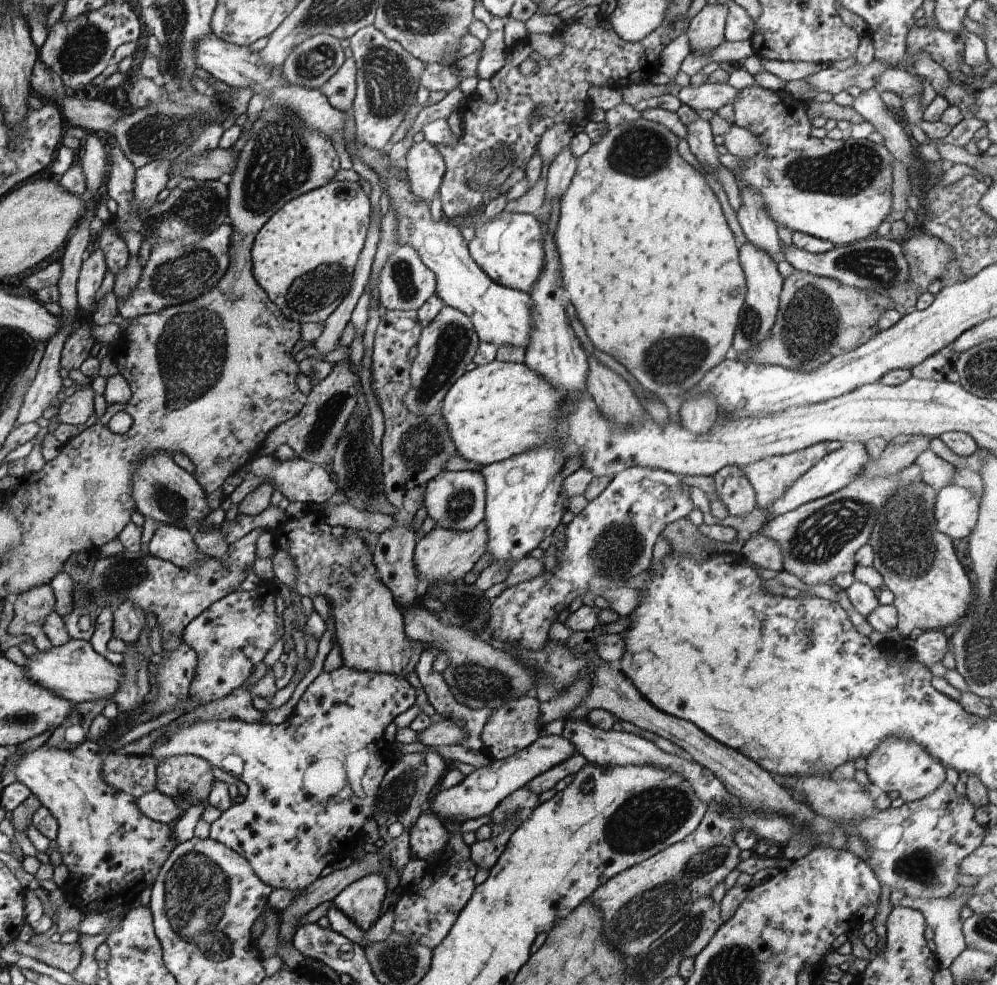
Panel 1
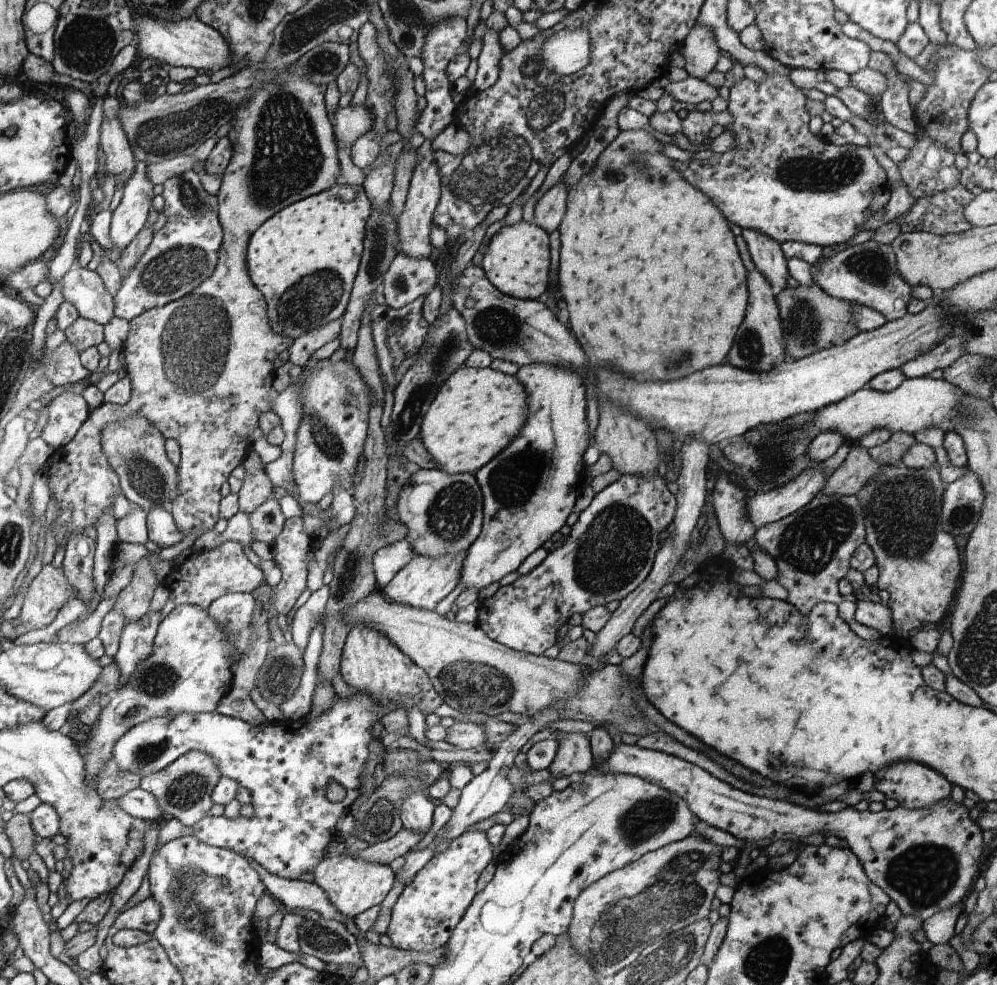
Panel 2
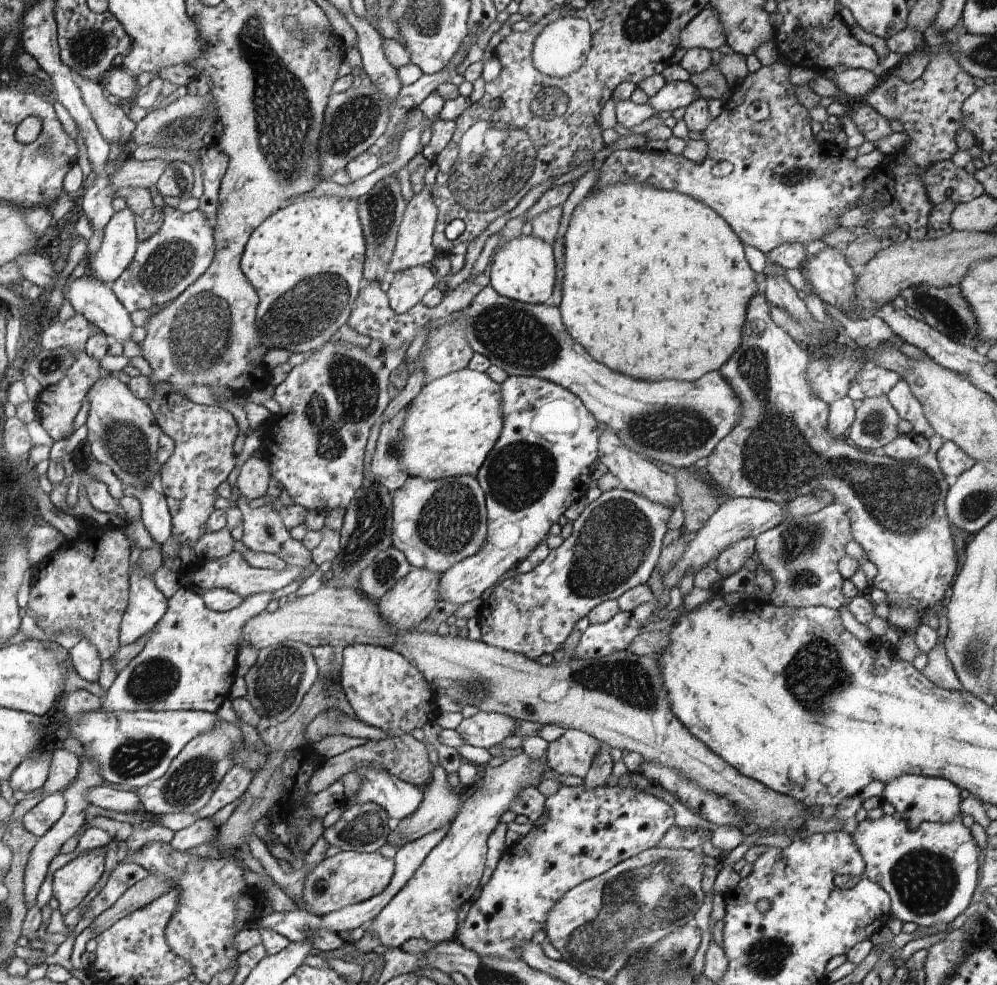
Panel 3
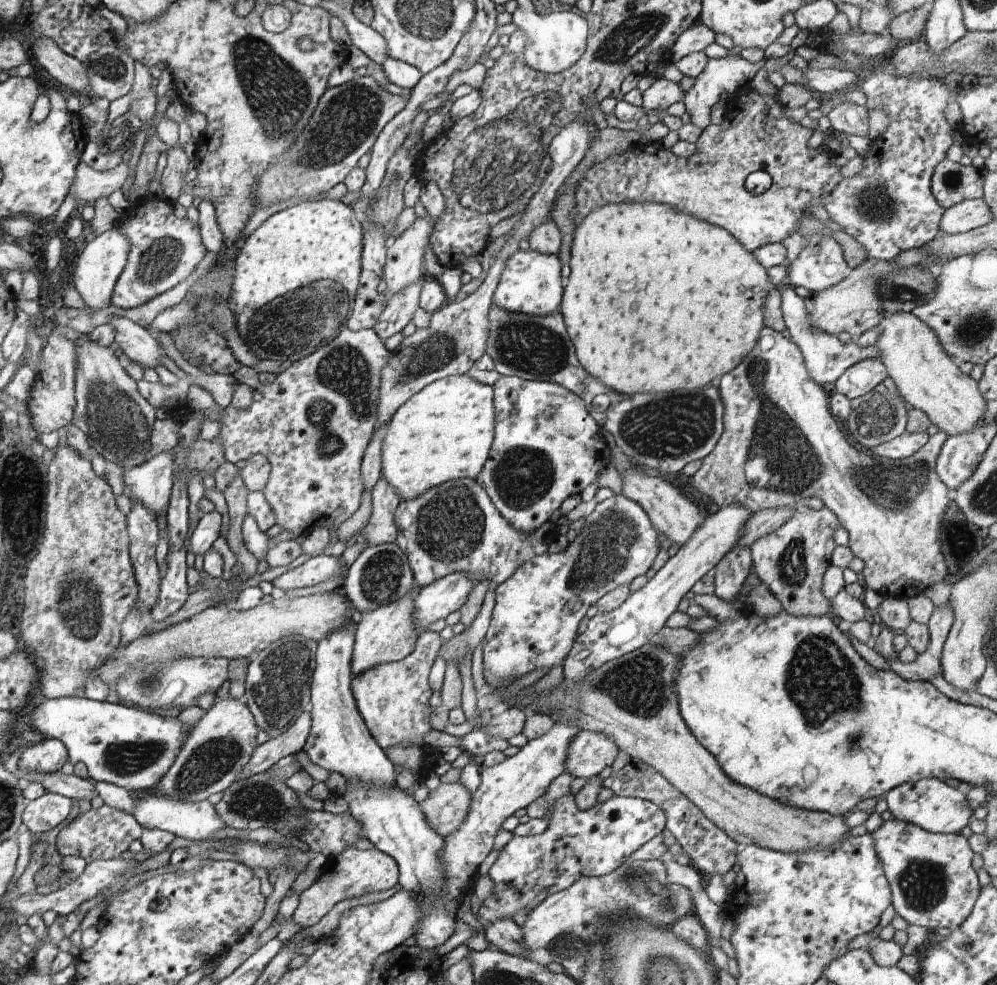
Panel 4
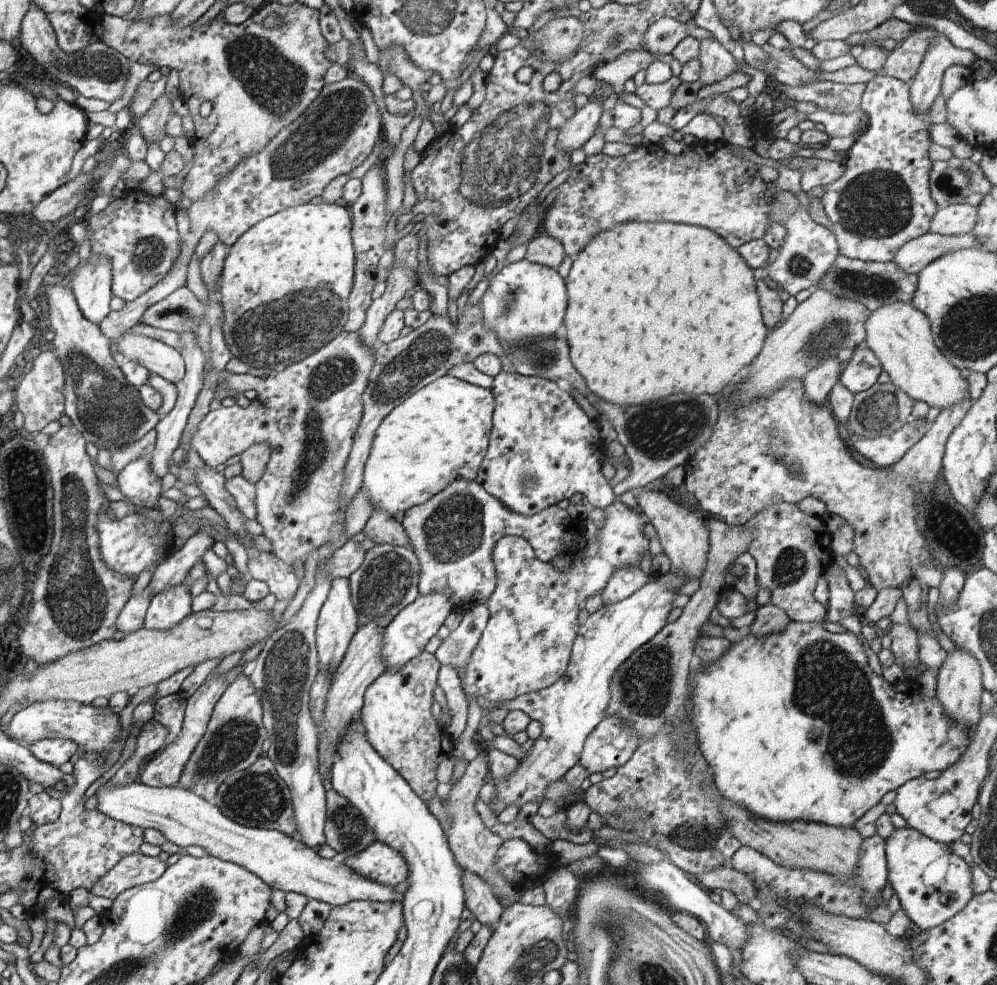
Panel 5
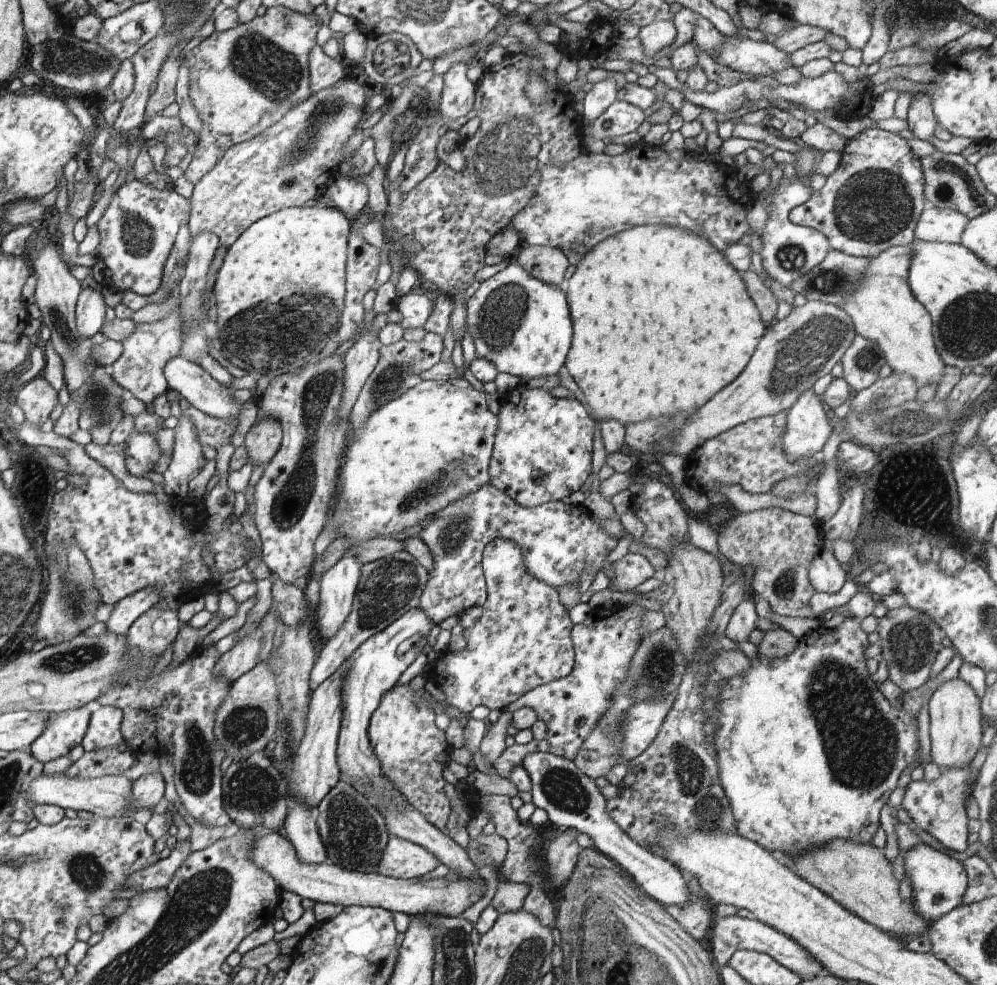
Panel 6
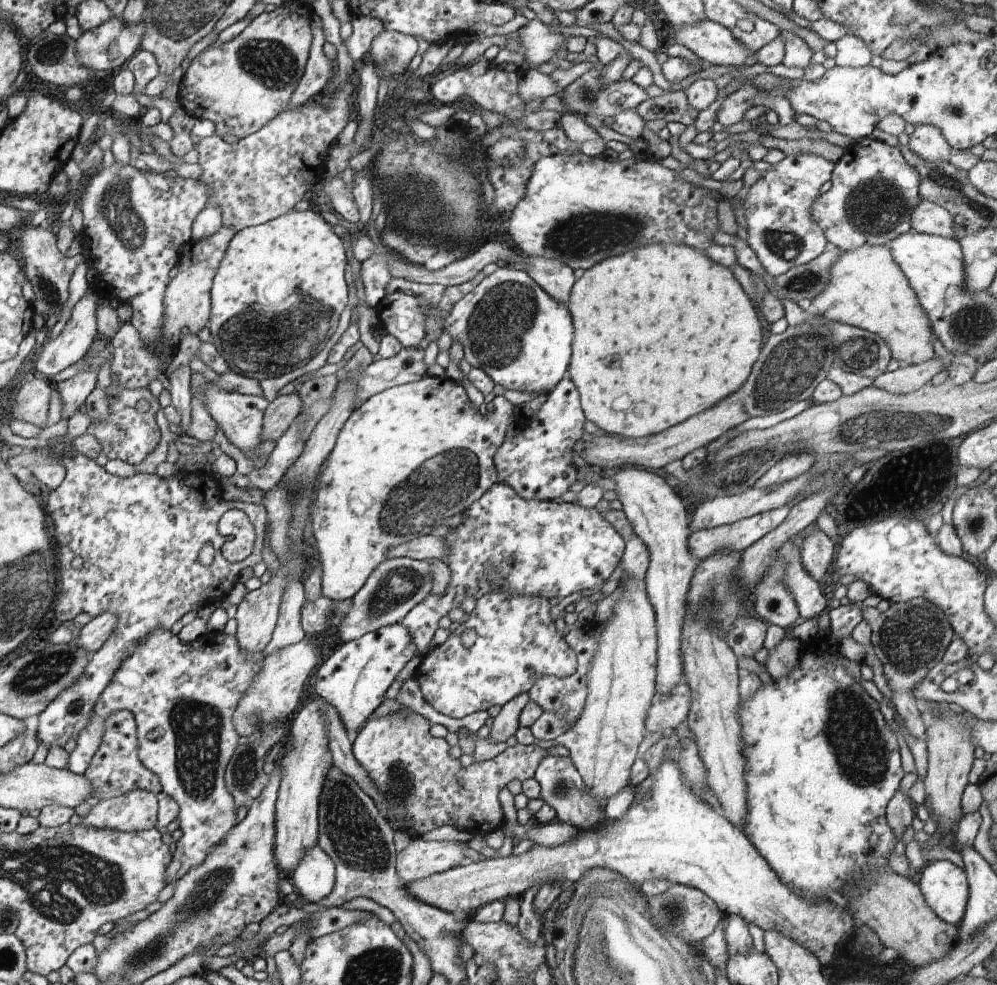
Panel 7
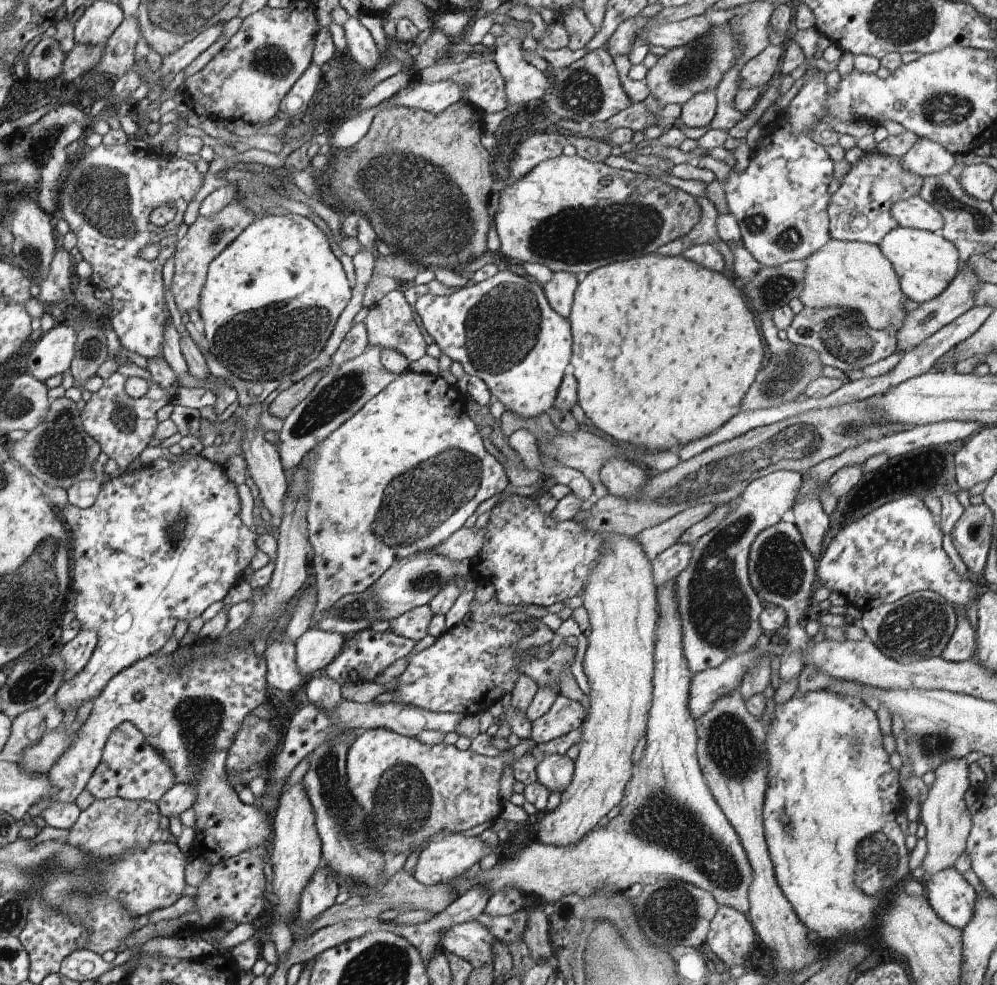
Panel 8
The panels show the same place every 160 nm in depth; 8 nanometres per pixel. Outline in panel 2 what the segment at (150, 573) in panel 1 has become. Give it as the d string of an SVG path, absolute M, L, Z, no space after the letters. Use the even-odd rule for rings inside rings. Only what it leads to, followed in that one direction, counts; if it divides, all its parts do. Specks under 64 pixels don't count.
M236 541L220 542L214 549L197 553L184 564L173 566L165 583L175 606L191 604L207 610L212 602L226 593L252 593L265 584L262 571L246 557L243 548Z

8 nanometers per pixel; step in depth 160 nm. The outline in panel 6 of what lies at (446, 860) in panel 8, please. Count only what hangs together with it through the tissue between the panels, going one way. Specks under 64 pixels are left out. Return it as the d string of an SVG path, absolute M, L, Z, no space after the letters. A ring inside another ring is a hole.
M389 836L376 872L396 879L420 879L439 864L438 858L419 844Z

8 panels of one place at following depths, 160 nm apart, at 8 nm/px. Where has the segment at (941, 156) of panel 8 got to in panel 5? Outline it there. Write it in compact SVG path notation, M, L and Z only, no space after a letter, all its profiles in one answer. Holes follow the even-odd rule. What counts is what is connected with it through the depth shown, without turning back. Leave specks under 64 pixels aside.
M936 33L910 82L909 97L915 111L929 114L934 99L942 92L941 80L948 66L958 64L972 68L977 59L978 56L972 50L960 50L944 33Z

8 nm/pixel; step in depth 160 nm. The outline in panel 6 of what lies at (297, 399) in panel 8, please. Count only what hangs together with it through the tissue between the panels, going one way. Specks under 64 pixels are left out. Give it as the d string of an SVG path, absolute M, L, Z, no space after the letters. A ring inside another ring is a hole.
M258 419L245 437L245 449L253 466L268 464L283 439L281 424L276 419Z

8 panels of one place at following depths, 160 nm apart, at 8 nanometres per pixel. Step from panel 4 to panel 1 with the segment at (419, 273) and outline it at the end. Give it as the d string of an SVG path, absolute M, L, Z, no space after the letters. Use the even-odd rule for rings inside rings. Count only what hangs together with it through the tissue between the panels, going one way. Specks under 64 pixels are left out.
M426 139L413 143L402 164L407 170L411 191L431 201L439 191L445 173L445 160L437 146Z

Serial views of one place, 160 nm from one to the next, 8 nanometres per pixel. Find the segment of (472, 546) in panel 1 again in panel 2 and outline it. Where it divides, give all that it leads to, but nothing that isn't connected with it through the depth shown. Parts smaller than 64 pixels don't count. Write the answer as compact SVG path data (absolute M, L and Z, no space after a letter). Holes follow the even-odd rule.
M467 551L444 556L429 557L413 553L410 562L401 568L394 578L383 588L380 589L386 598L390 598L395 603L402 603L408 606L421 608L427 611L434 611L436 604L450 591L456 588L459 583L460 573Z

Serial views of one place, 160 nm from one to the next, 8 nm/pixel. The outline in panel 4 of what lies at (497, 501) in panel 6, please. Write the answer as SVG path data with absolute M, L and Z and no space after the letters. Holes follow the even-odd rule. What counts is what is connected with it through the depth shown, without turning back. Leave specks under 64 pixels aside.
M471 478L454 479L443 482L437 487L423 492L413 499L404 499L395 508L394 520L396 527L395 543L406 553L414 580L420 588L445 577L453 572L467 572L475 576L479 582L490 580L489 590L508 580L516 569L532 560L536 555L548 553L548 545L544 542L532 545L528 537L534 533L516 531L511 524L502 518L488 493L478 480Z

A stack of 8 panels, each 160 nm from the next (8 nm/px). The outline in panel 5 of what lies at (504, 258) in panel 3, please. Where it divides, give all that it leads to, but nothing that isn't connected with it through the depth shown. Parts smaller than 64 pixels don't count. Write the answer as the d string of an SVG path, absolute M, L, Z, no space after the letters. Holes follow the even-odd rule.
M524 258L506 263L490 278L489 286L480 300L485 325L496 331L504 346L523 345L538 337L549 337L564 331L567 307L566 280L556 269L530 262Z

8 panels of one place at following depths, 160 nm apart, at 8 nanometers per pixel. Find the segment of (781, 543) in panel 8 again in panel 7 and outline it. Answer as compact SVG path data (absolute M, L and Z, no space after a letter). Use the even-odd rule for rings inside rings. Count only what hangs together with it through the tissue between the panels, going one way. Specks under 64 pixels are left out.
M797 536L782 545L775 560L784 559L787 562L785 583L790 587L797 600L800 618L808 620L818 617L829 609L838 608L841 604L839 599L830 598L822 590L819 582L803 569L800 551L797 550L795 542Z

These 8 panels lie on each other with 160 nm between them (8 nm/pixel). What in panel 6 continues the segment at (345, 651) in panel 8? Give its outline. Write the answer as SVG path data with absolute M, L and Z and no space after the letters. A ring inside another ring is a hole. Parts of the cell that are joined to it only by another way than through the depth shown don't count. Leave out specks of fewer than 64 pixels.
M420 607L410 609L388 628L363 642L344 662L347 673L342 687L343 721L339 730L337 763L341 772L341 780L360 791L377 809L379 805L387 805L396 811L399 808L398 805L404 805L407 800L394 782L382 772L381 764L369 741L369 722L372 713L378 708L382 695L398 682L402 672L423 652L427 646L428 634L434 625L436 625L435 622Z

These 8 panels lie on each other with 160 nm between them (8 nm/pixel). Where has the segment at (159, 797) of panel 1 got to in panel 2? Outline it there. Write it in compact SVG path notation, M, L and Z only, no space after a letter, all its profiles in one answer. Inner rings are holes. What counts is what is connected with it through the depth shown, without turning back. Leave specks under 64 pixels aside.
M138 788L128 791L117 800L117 803L127 813L130 813L130 816L140 820L155 820L156 822L161 822L165 817L159 800L154 794L144 789Z

